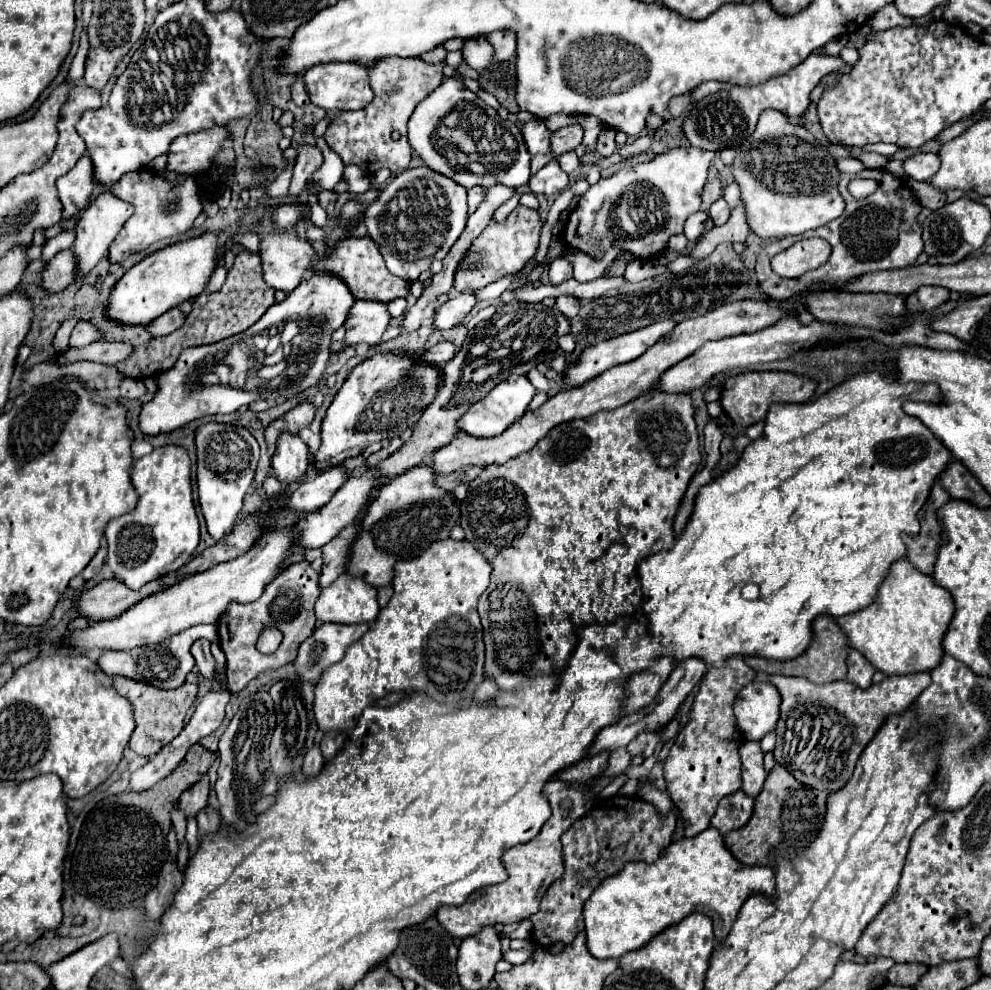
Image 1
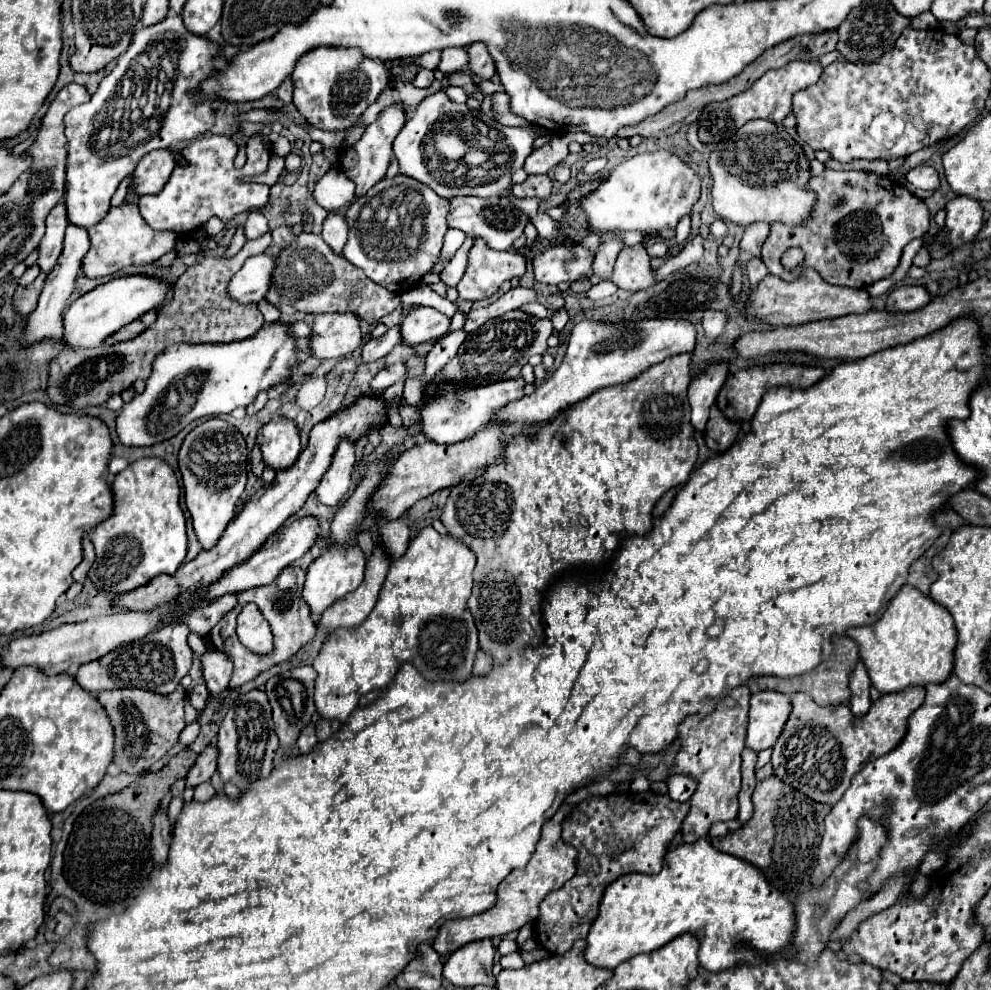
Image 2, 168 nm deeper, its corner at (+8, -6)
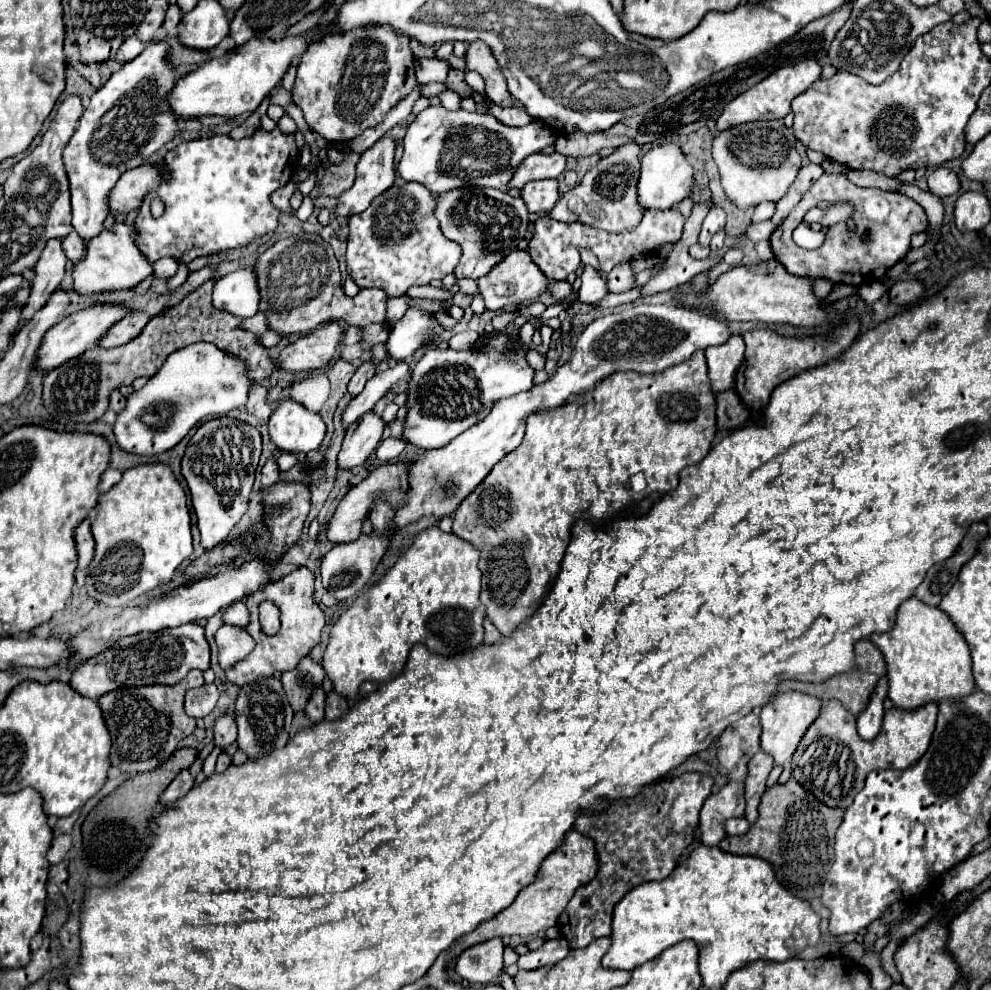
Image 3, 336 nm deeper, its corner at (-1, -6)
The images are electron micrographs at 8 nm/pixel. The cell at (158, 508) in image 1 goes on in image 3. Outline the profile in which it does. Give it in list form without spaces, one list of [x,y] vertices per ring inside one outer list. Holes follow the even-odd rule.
[[[144,463],[124,471],[120,483],[116,483],[108,493],[100,495],[98,517],[92,523],[92,535],[96,541],[96,555],[88,567],[88,593],[96,597],[98,593],[126,593],[132,591],[134,597],[152,591],[168,583],[174,571],[192,553],[192,533],[190,533],[190,511],[186,505],[186,493],[178,479],[174,477],[170,465],[166,463]]]

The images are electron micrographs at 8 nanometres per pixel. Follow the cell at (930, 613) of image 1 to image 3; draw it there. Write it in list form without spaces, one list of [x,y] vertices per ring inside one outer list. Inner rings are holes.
[[[914,597],[898,607],[896,625],[888,633],[874,633],[870,641],[882,651],[888,667],[888,697],[900,709],[914,709],[928,701],[964,697],[974,691],[970,649],[952,619]]]

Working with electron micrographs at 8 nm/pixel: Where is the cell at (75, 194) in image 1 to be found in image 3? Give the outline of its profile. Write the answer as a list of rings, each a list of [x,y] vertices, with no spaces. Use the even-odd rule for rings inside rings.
[[[50,239],[50,243],[46,243],[40,261],[36,263],[34,271],[36,277],[32,281],[32,291],[30,291],[30,299],[22,311],[22,323],[18,325],[24,327],[32,315],[48,301],[50,293],[60,285],[62,277],[64,277],[64,269],[66,269],[66,255],[62,251],[62,239]]]

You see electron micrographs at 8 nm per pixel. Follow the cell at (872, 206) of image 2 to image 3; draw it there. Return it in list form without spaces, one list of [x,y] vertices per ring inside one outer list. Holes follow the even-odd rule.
[[[824,173],[800,199],[800,203],[790,211],[786,221],[772,233],[770,245],[774,257],[786,267],[786,271],[794,275],[810,275],[828,279],[836,285],[866,285],[874,283],[886,275],[890,267],[902,261],[910,249],[912,235],[926,231],[928,217],[924,209],[912,201],[910,197],[898,191],[882,191],[872,187],[858,187],[848,177]],[[836,199],[850,199],[854,203],[854,231],[846,227],[846,223],[838,223],[828,229],[824,243],[818,249],[802,249],[792,241],[792,231],[802,223],[802,217],[810,207],[816,207],[820,201],[836,201]]]

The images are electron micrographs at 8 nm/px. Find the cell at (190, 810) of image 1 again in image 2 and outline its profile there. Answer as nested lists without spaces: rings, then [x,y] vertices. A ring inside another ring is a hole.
[[[207,745],[199,753],[197,763],[191,767],[191,771],[187,775],[187,787],[197,787],[199,783],[211,779],[211,775],[217,769],[217,757],[219,757],[219,749],[215,745]]]

